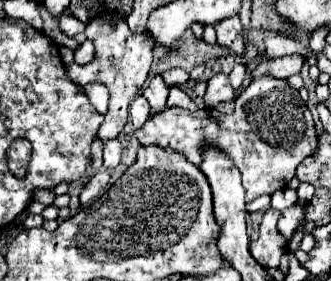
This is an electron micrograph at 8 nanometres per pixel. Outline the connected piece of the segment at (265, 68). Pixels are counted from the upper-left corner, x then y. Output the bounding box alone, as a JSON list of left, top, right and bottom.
[251,54,303,80]

